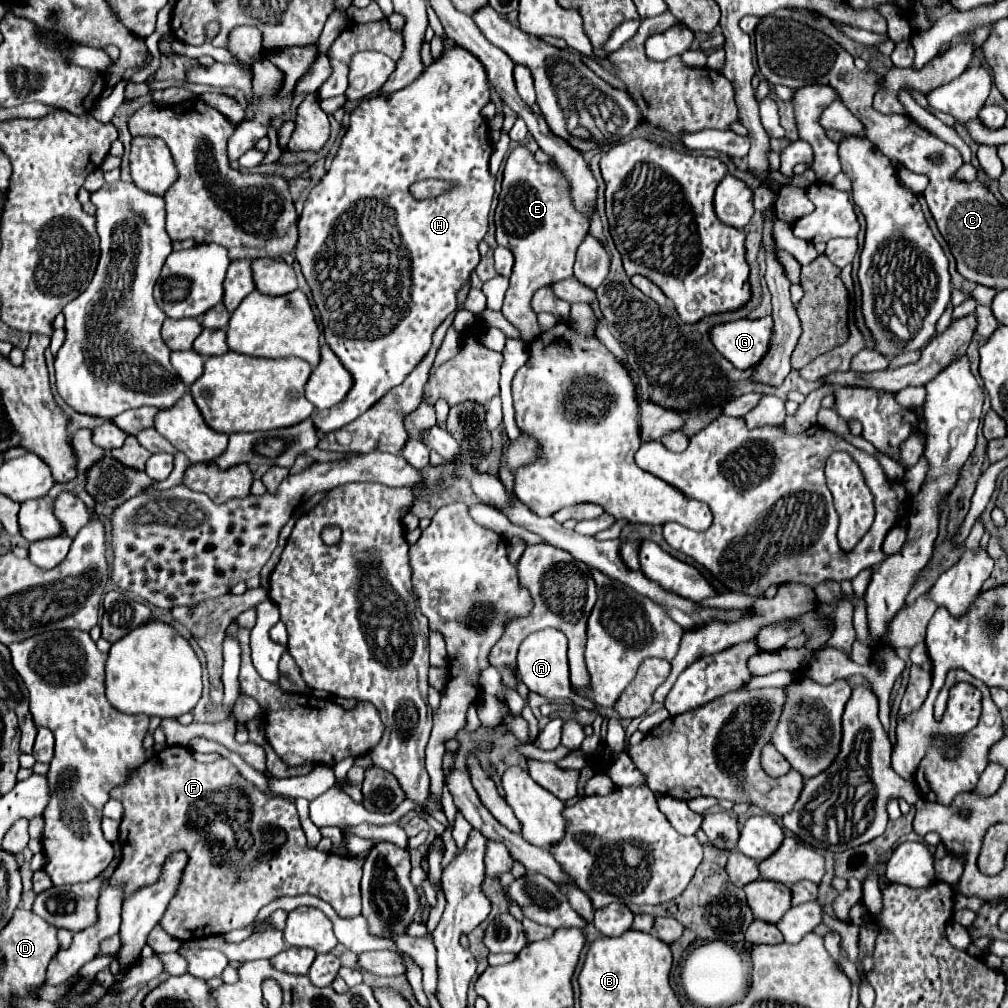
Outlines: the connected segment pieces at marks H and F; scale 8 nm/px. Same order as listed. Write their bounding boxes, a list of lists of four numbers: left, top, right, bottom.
[[295,46,495,434],[109,746,363,942]]

